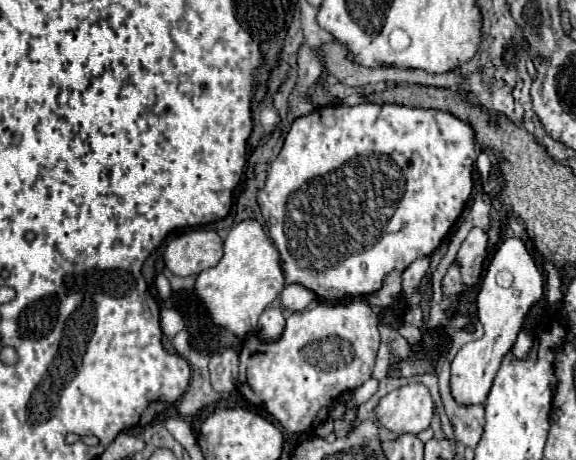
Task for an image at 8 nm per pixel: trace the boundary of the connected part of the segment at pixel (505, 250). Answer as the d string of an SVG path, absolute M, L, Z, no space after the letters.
M515 236L505 238L489 258L477 296L479 322L483 324L485 334L481 340L465 344L451 362L451 392L457 402L485 402L503 356L511 350L527 312L543 298L543 292L543 270L535 262L535 256L527 250L527 244Z

